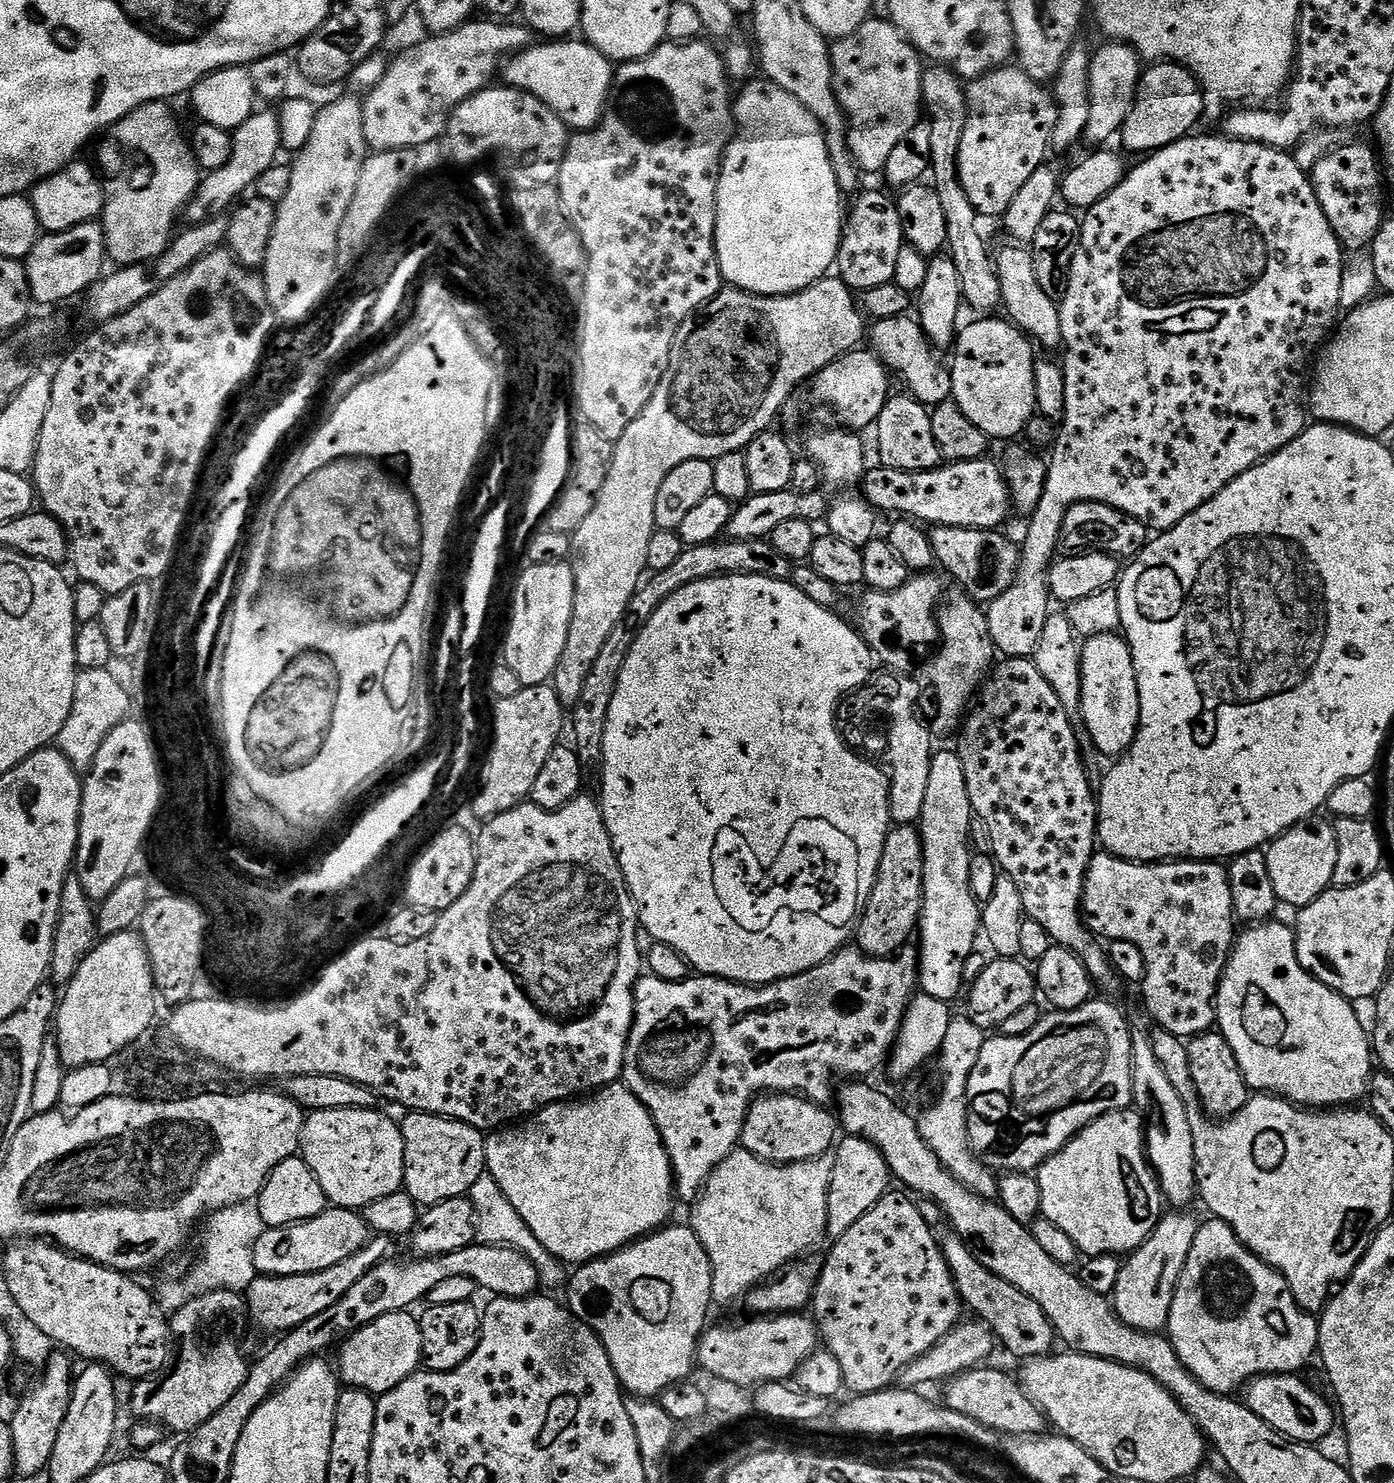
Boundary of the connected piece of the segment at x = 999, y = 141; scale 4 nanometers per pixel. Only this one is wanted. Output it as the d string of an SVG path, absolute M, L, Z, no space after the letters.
M1018 66L995 68L967 85L968 117L960 147L960 181L966 190L966 198L970 198L981 217L1003 217L1010 202L1014 202L1014 194L1030 182L1030 174L1045 163L1047 156L1044 155L1049 155L1054 122L1058 122L1058 106L1055 95L1044 88L1047 87L1041 81L1030 78Z

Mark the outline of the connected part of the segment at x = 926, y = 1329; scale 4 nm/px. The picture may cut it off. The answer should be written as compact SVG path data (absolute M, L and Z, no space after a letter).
M896 1190L887 1192L869 1212L862 1214L862 1218L858 1218L858 1222L854 1222L854 1226L850 1226L850 1230L846 1230L846 1234L842 1234L842 1238L834 1241L831 1245L832 1249L828 1252L828 1257L823 1257L820 1280L816 1283L816 1291L812 1293L810 1308L811 1311L816 1311L814 1319L818 1325L819 1335L822 1337L823 1347L830 1354L834 1354L834 1358L838 1358L838 1366L842 1366L845 1389L849 1393L861 1396L871 1392L880 1392L883 1388L893 1387L912 1362L922 1358L922 1354L926 1354L934 1345L942 1342L942 1338L946 1338L946 1334L950 1334L962 1320L960 1292L956 1289L956 1280L944 1257L941 1241L938 1236L936 1240L935 1234L932 1233L935 1232L933 1225L928 1224L926 1218L922 1218L920 1204L911 1195L905 1194L903 1191L900 1192L896 1192Z

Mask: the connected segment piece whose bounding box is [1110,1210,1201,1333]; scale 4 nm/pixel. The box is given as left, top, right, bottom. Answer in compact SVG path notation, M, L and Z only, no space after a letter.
M1172 1210L1161 1215L1148 1241L1123 1261L1118 1286L1113 1290L1110 1299L1126 1326L1139 1332L1163 1333L1167 1329L1176 1287L1182 1278L1190 1246L1194 1246L1194 1238L1201 1226L1201 1221L1195 1220L1190 1212Z

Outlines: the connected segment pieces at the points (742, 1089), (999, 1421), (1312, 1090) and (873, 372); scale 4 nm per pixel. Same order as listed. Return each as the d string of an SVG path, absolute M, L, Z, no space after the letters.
M845 946L835 952L829 960L806 970L802 974L794 974L790 978L776 980L773 984L739 984L733 980L723 980L720 976L689 975L682 982L662 982L651 974L641 975L636 984L636 1013L628 1039L628 1049L624 1059L623 1083L640 1099L642 1106L654 1118L658 1126L658 1134L668 1151L672 1163L672 1178L676 1181L676 1195L681 1201L695 1201L704 1191L710 1174L732 1152L737 1151L744 1120L752 1101L758 1094L775 1094L786 1092L799 1094L821 1106L833 1103L834 1093L837 1091L836 1076L850 1076L846 1078L872 1078L880 1067L889 1063L896 1038L903 1026L904 1016L914 996L918 992L918 973L920 971L920 953L915 947L905 946L895 956L881 958L879 956L865 956L856 946Z
M992 1366L971 1368L950 1380L943 1403L950 1410L958 1410L958 1414L966 1414L966 1418L974 1418L974 1422L982 1422L982 1426L1002 1436L1039 1437L1046 1428L1046 1417L1039 1406L1025 1394L1015 1375L1007 1376L1000 1368L988 1367Z
M1260 922L1255 926L1239 933L1236 938L1236 946L1232 949L1232 957L1224 971L1224 977L1220 980L1220 987L1216 990L1216 1024L1230 1042L1230 1050L1234 1050L1234 1058L1238 1058L1238 1066L1244 1075L1244 1081L1248 1083L1249 1089L1256 1094L1271 1094L1281 1096L1282 1099L1290 1101L1291 1104L1299 1104L1308 1110L1336 1110L1341 1106L1356 1106L1360 1099L1367 1097L1374 1075L1374 1053L1370 1043L1370 1032L1360 1021L1360 1016L1355 1012L1353 1001L1347 1000L1340 993L1328 988L1310 975L1298 962L1296 953L1296 933L1291 927L1284 924L1272 924L1276 922Z
M859 348L844 353L824 367L810 382L812 398L816 402L828 402L837 420L843 427L860 432L862 428L873 427L892 394L890 391L890 373L876 354L870 350Z

